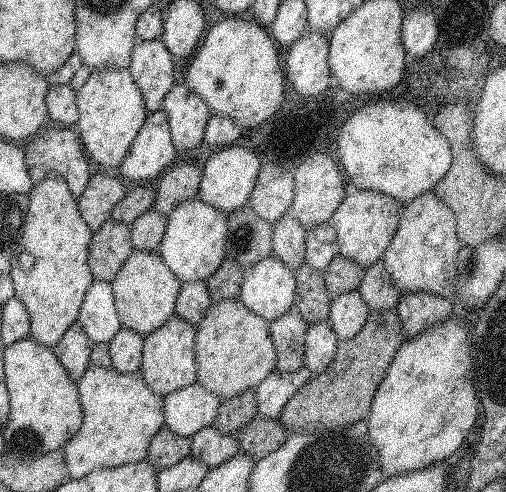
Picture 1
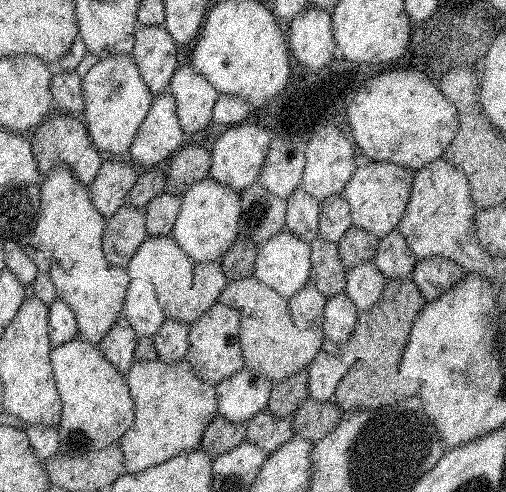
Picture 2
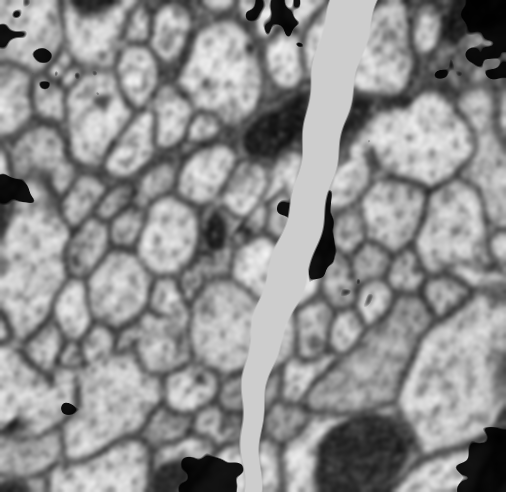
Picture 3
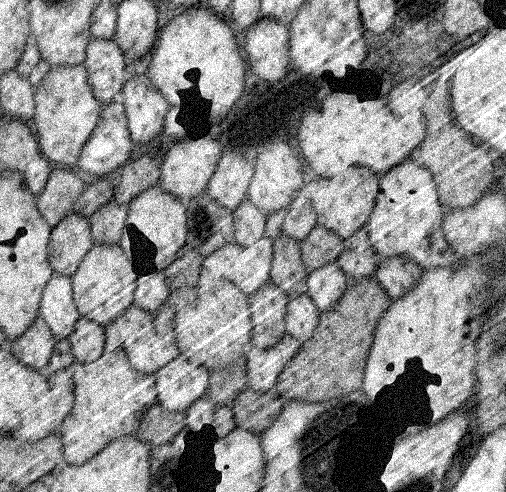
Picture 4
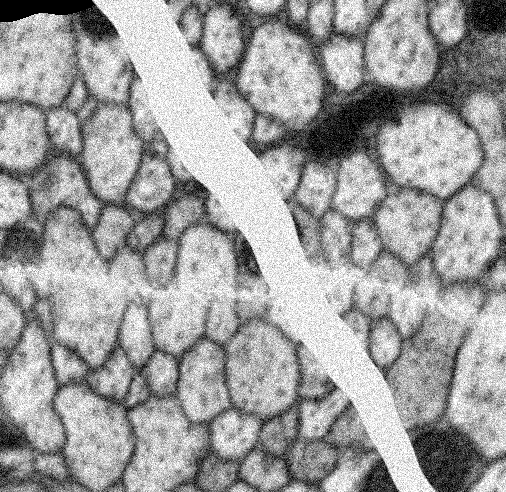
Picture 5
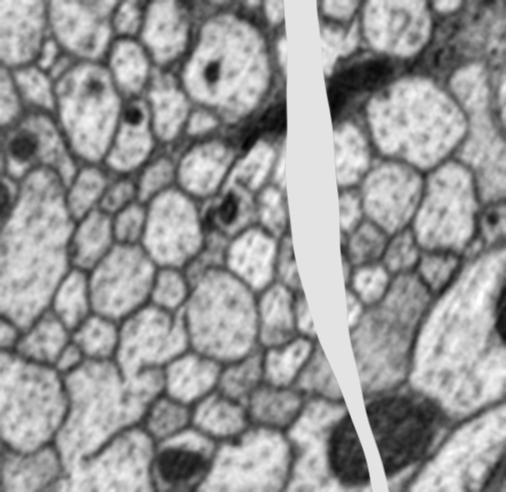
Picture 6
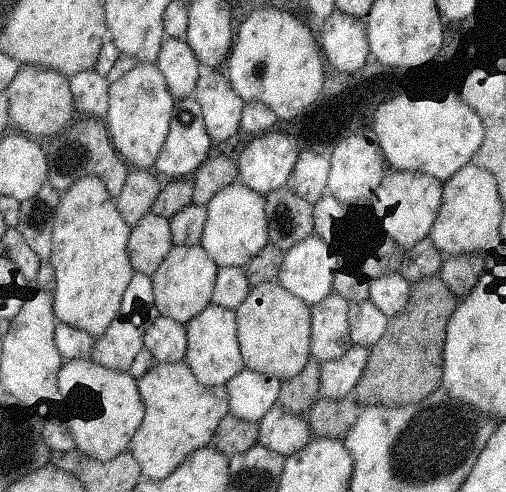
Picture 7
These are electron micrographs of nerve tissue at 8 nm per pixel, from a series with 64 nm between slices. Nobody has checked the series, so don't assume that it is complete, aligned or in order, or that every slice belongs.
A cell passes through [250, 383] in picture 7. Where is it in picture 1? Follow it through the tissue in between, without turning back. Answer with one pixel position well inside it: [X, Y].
[186, 412]

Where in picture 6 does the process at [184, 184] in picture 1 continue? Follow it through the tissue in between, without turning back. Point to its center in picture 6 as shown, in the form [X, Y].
[160, 174]

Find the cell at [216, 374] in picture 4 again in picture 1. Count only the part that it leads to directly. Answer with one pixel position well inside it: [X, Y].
[233, 414]

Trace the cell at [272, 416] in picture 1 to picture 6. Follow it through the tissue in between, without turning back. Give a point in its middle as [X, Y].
[281, 363]

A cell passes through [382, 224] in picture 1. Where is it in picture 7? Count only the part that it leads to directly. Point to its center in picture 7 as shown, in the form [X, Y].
[406, 203]

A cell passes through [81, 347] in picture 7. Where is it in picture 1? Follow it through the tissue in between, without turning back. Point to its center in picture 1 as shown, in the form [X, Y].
[15, 319]

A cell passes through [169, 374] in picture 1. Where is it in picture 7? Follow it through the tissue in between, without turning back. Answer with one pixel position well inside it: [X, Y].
[212, 352]

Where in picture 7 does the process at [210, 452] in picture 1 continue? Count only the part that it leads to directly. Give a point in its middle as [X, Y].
[285, 434]

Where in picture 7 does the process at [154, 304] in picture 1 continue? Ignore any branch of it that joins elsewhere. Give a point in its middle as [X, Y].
[183, 285]

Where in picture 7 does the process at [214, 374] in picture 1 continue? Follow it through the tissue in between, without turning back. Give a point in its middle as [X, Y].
[273, 327]

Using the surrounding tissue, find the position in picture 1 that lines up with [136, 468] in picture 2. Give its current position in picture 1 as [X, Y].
[82, 470]

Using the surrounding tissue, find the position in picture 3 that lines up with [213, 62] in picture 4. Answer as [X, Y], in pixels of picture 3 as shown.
[239, 67]

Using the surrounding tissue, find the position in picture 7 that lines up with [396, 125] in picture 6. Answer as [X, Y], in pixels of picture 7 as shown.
[409, 139]

